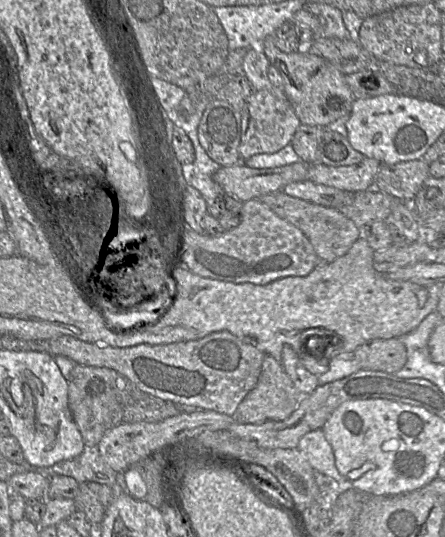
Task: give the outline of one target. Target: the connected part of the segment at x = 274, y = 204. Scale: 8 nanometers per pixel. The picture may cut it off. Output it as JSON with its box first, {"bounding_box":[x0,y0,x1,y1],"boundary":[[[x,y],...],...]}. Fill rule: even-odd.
{"bounding_box":[258,191,361,263],"boundary":[[[283,191],[265,194],[258,199],[277,216],[301,230],[322,263],[332,262],[346,254],[354,242],[361,237],[361,230],[355,223],[335,208],[292,197]]]}

